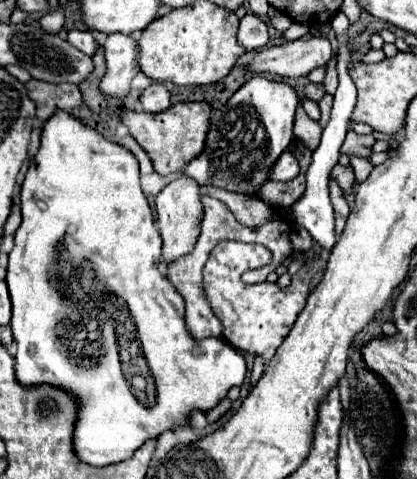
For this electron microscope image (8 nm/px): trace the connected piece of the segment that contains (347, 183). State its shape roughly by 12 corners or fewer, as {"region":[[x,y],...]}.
{"region":[[336,164],[330,178],[342,190],[354,186],[354,170]]}

